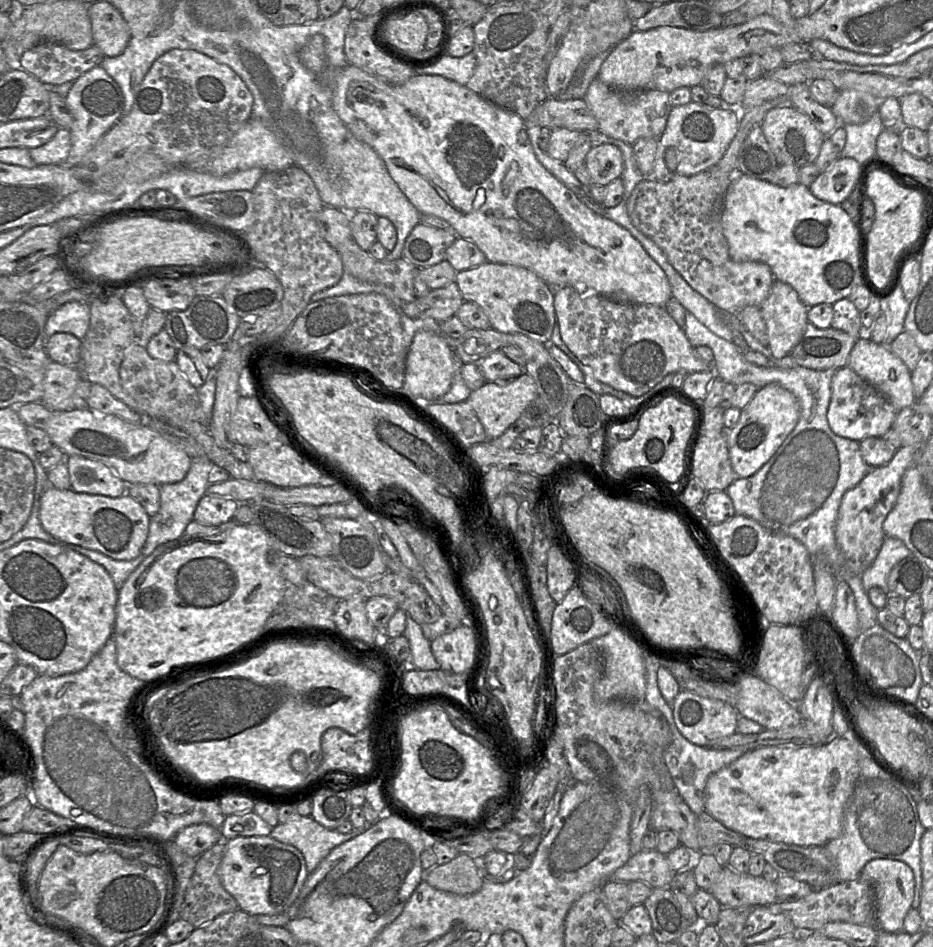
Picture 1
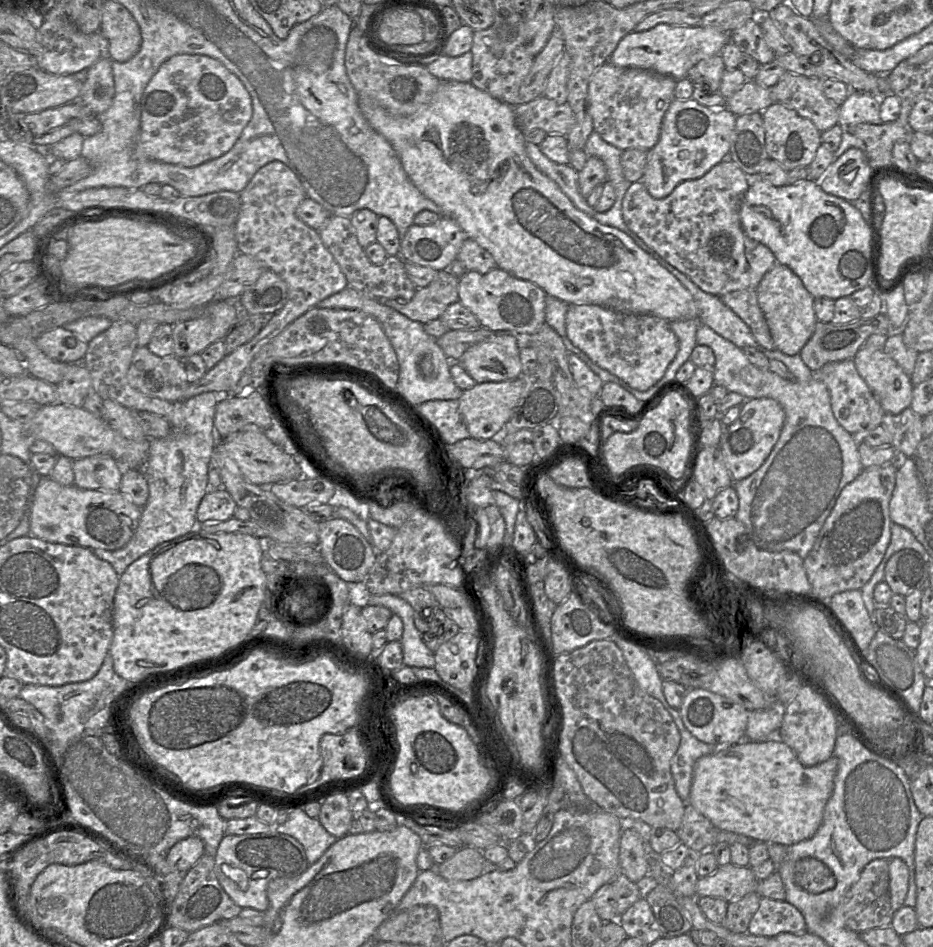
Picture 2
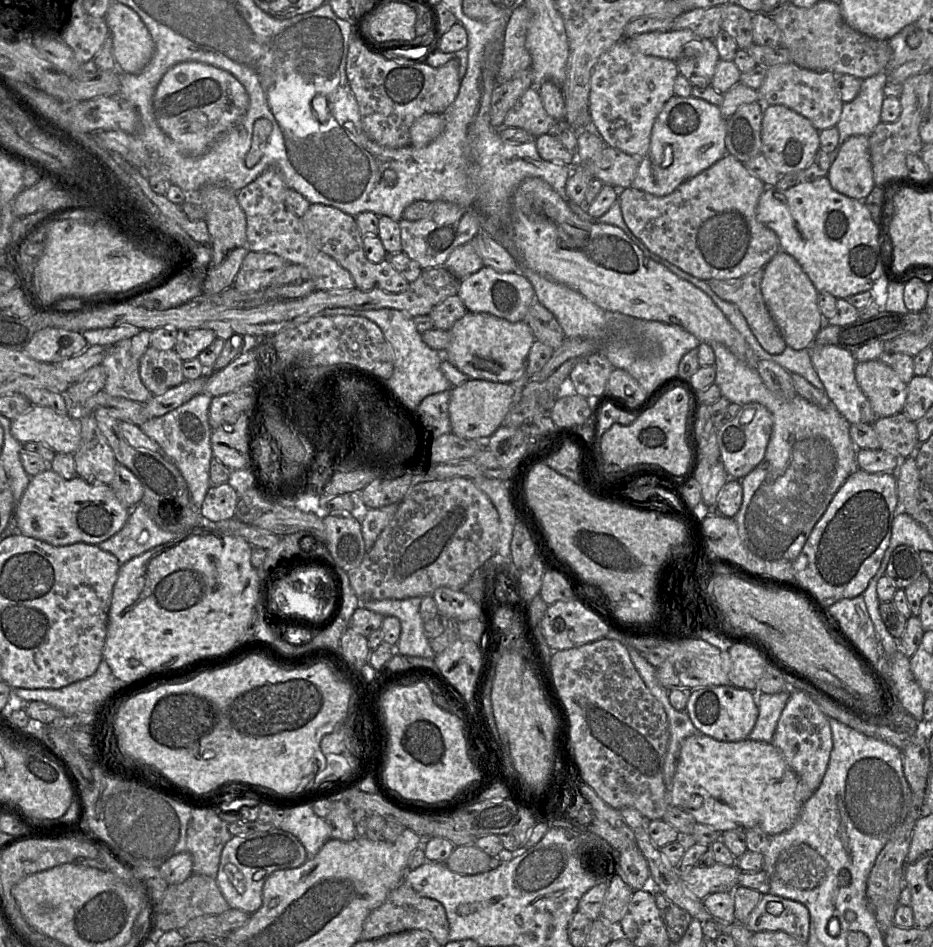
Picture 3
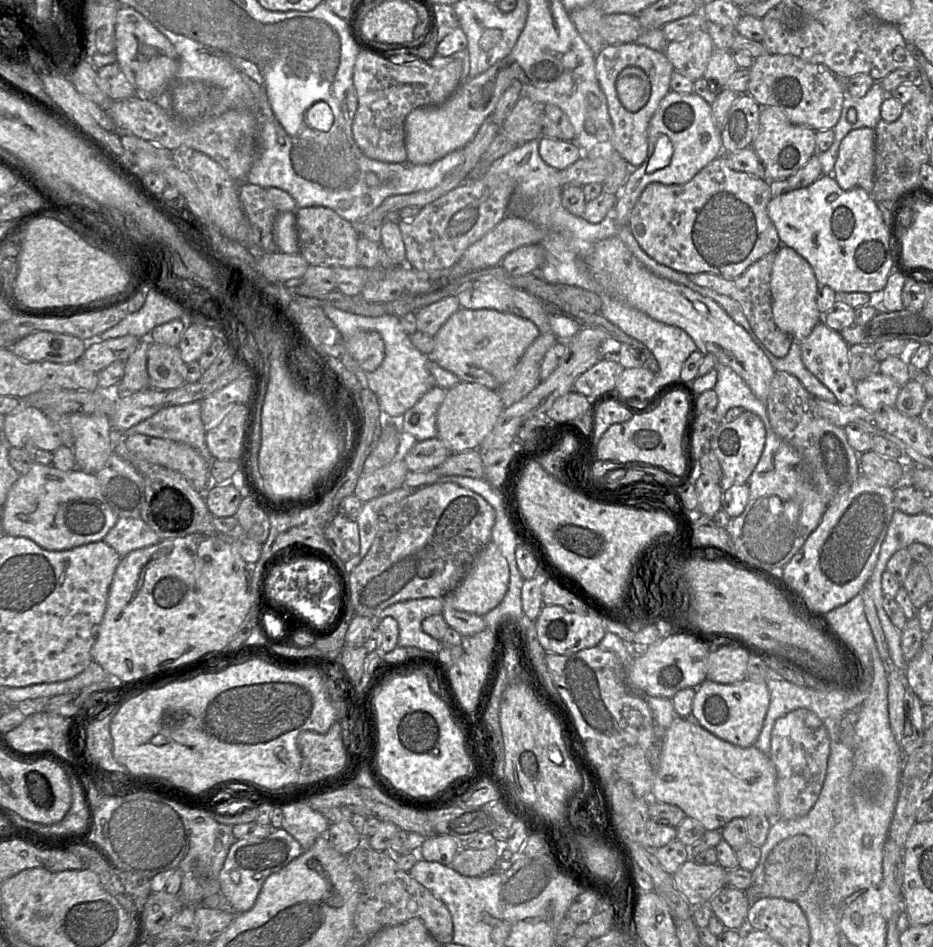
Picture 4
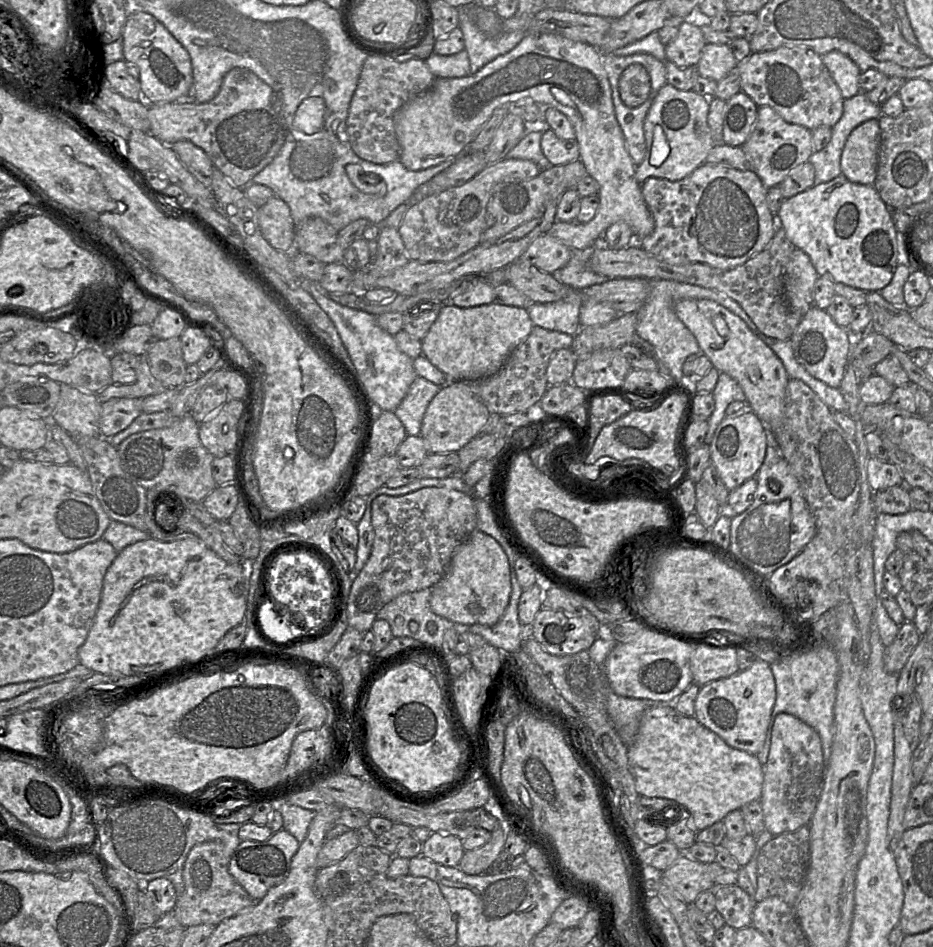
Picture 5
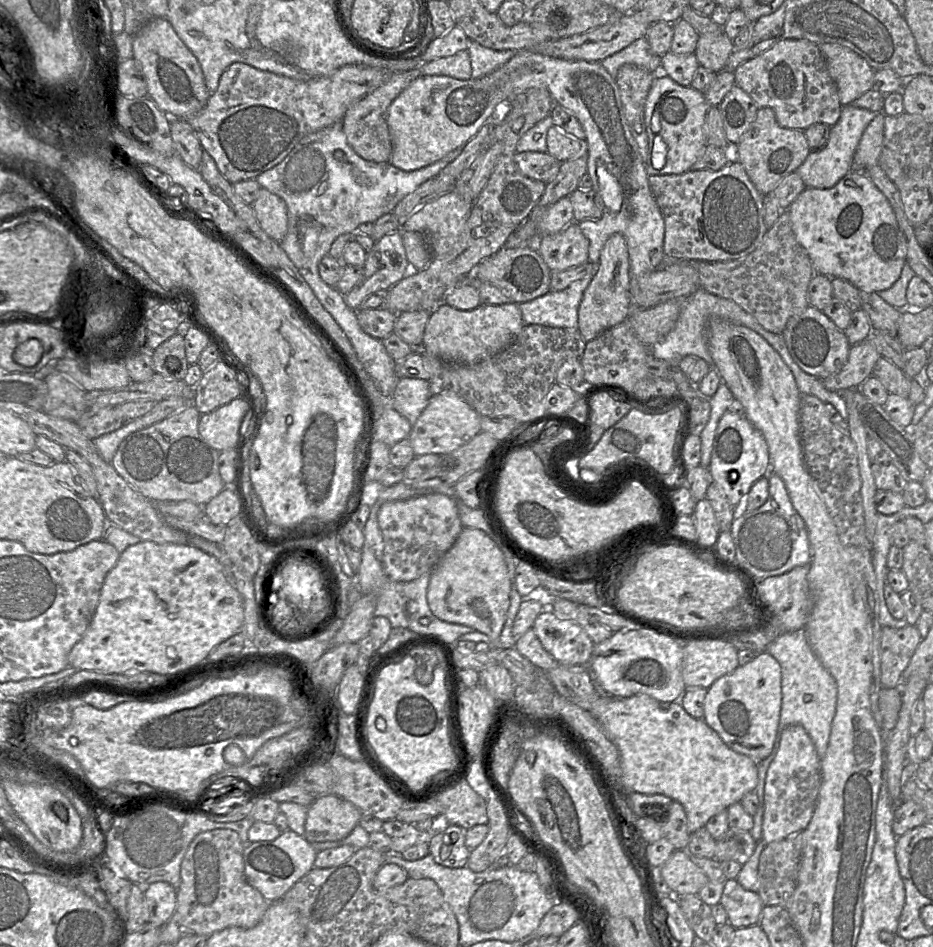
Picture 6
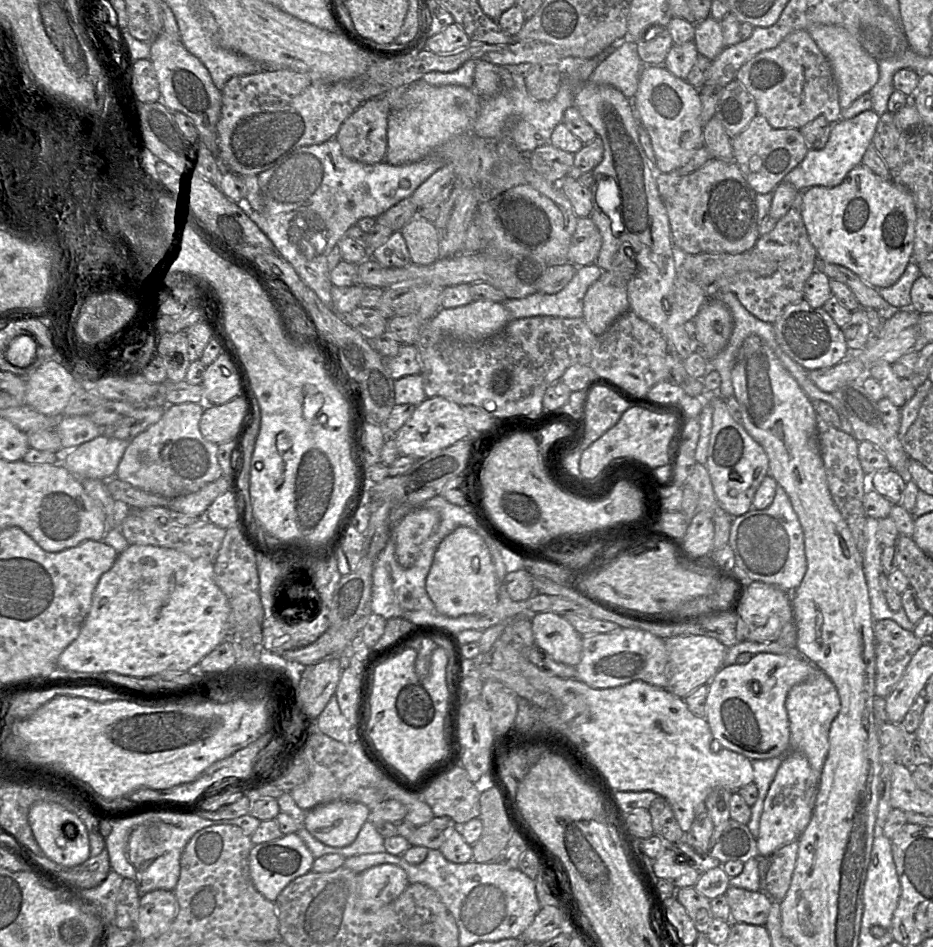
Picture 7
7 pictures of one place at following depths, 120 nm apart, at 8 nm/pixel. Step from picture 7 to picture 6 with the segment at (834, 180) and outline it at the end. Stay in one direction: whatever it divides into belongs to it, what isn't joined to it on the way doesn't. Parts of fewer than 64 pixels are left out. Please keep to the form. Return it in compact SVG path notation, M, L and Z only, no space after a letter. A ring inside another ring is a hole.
M845 105L837 123L830 128L826 145L819 150L812 150L796 172L806 188L828 189L835 186L848 172L852 170L853 156L864 130L876 117L878 112Z

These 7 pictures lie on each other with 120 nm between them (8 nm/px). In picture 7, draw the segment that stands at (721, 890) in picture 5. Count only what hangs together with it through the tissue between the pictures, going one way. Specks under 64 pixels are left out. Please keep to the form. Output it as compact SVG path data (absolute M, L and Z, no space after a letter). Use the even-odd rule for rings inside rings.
M729 886L725 896L732 922L765 925L773 901L765 892Z

